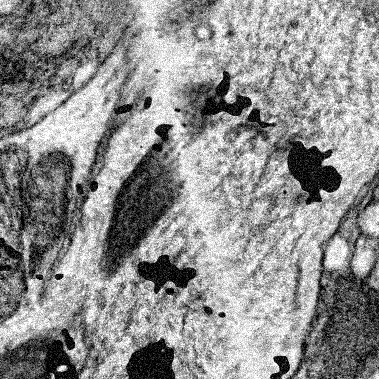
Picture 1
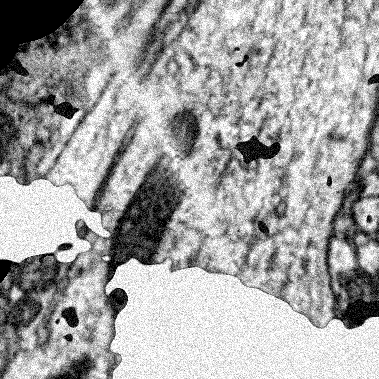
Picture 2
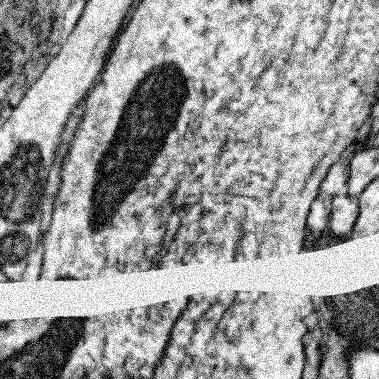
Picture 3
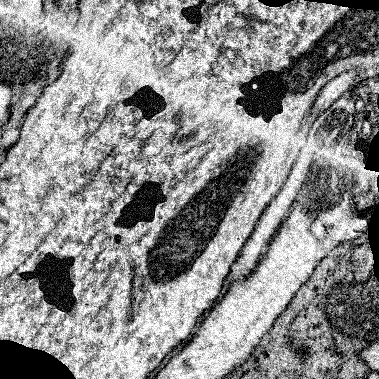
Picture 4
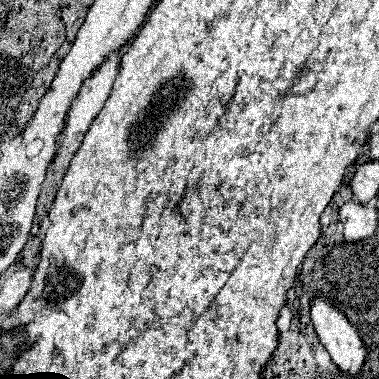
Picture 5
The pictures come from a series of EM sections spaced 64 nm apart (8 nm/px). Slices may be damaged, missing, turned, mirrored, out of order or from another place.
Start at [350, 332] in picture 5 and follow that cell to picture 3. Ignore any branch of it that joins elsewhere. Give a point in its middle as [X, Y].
[371, 376]

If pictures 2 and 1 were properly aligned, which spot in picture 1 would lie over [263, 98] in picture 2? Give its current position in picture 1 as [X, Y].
[298, 77]

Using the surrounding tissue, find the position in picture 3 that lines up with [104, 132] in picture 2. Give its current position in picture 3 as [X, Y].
[75, 65]

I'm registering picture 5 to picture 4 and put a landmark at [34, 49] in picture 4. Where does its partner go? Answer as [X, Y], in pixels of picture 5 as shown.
[331, 279]

